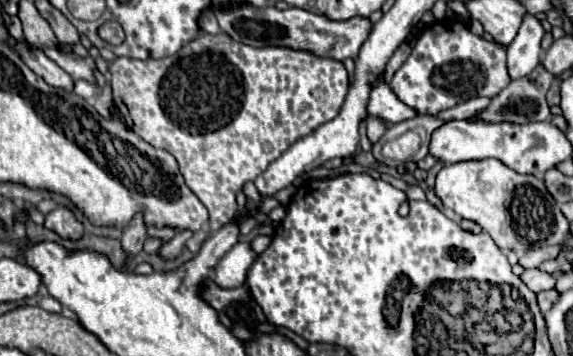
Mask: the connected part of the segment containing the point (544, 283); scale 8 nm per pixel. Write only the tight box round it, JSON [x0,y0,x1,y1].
[520,269,556,293]

